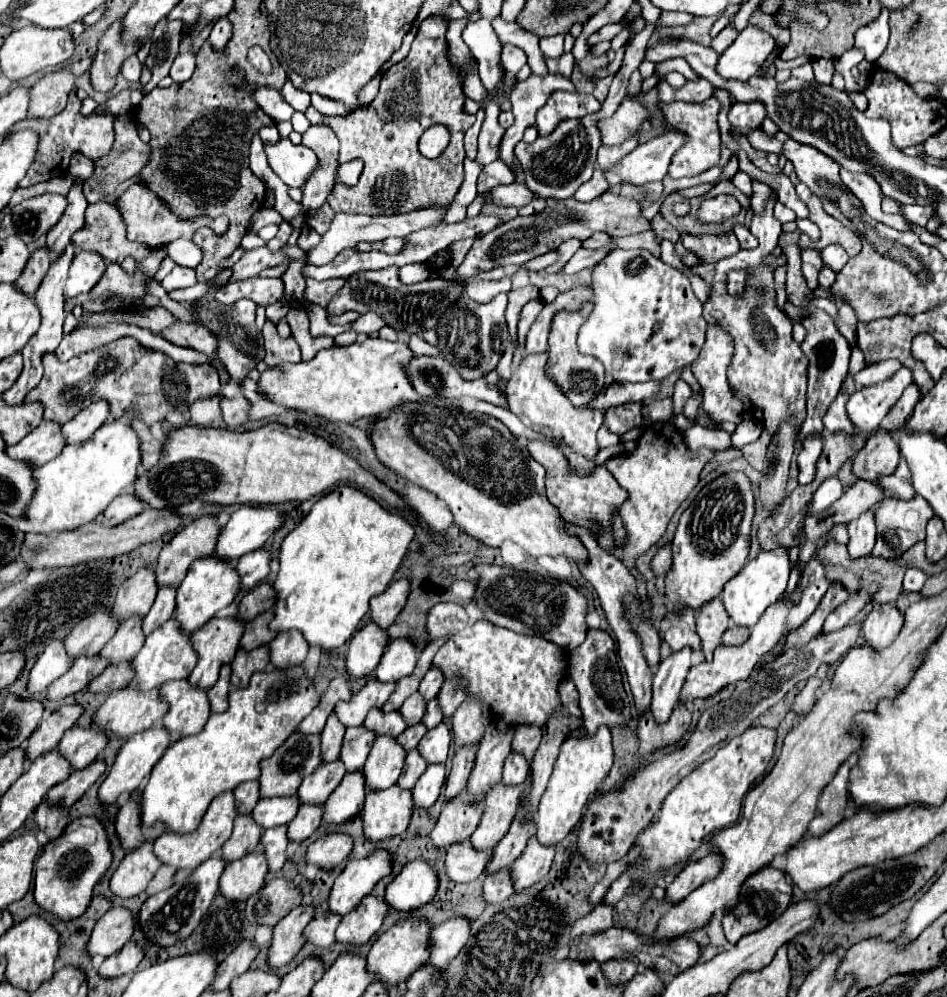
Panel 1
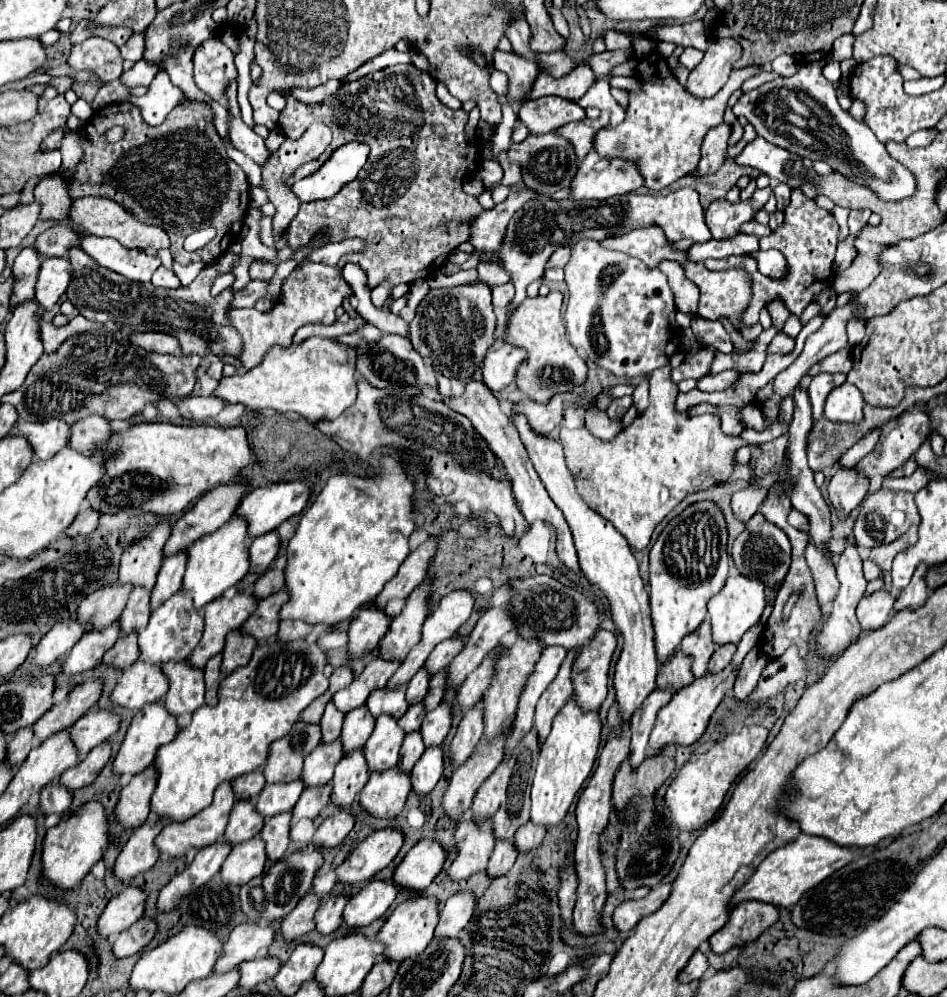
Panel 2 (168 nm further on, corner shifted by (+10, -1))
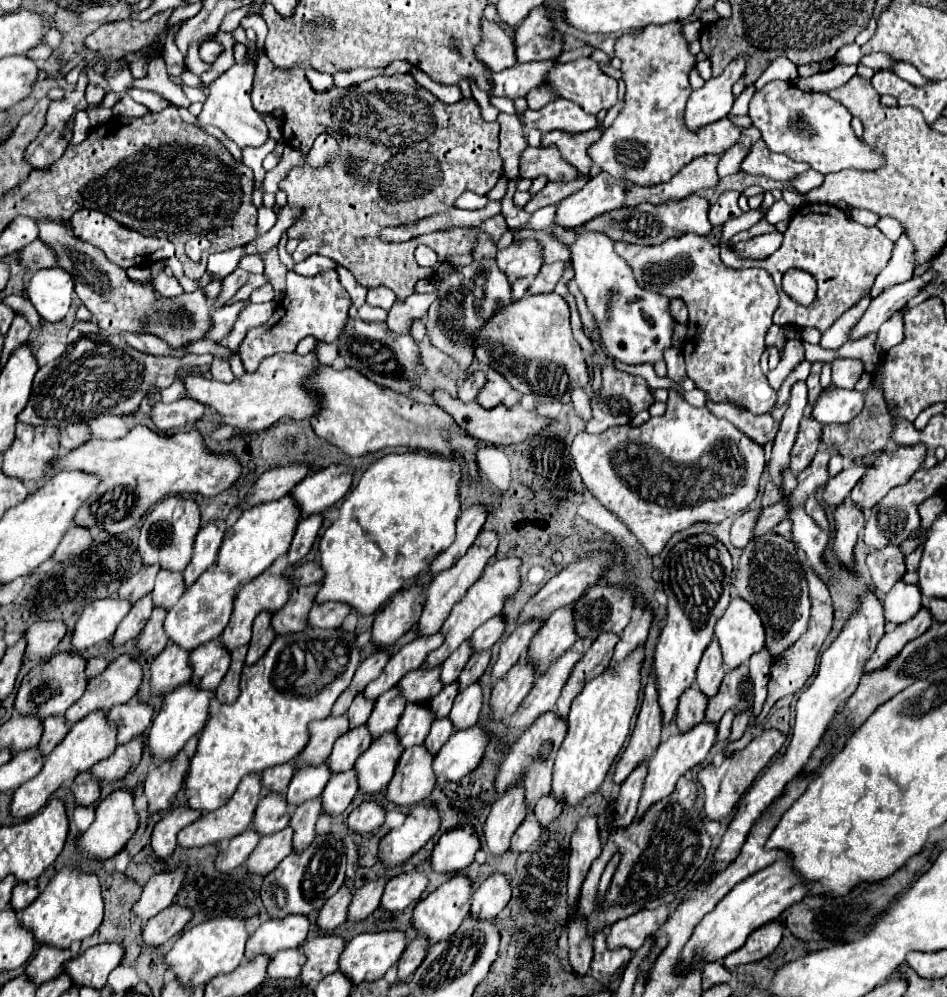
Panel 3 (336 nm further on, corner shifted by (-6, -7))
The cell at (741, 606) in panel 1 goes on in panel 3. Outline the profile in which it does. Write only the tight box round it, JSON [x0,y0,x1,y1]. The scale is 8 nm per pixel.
[714,594,764,670]

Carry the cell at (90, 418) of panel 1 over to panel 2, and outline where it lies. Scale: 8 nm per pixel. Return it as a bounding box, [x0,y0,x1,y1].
[10,420,70,460]

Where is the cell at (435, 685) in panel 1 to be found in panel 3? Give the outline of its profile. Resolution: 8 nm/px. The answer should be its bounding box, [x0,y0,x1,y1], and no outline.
[472,616,506,652]

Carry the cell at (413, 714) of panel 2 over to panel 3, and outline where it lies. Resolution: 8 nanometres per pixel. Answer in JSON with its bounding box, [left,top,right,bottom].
[430,682,458,718]

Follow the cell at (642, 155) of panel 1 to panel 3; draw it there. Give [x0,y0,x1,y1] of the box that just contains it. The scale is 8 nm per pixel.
[554,172,626,230]

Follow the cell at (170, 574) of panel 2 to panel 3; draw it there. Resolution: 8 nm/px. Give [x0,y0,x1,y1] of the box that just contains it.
[184,520,228,586]

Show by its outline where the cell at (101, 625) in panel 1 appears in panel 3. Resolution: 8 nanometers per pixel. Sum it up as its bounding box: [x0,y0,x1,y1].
[118,564,160,602]

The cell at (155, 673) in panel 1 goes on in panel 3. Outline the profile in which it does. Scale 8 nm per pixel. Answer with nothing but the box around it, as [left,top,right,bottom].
[164,564,238,650]

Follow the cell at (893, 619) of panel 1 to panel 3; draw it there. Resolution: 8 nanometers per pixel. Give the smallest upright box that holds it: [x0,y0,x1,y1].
[884,580,922,624]

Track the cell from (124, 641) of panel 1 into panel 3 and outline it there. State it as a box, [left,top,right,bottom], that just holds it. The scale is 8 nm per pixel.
[154,568,186,610]

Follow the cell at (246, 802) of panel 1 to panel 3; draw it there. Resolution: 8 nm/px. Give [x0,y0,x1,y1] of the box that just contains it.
[262,762,294,792]

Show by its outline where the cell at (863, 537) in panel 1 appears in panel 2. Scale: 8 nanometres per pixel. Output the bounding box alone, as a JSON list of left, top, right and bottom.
[816,536,866,658]

